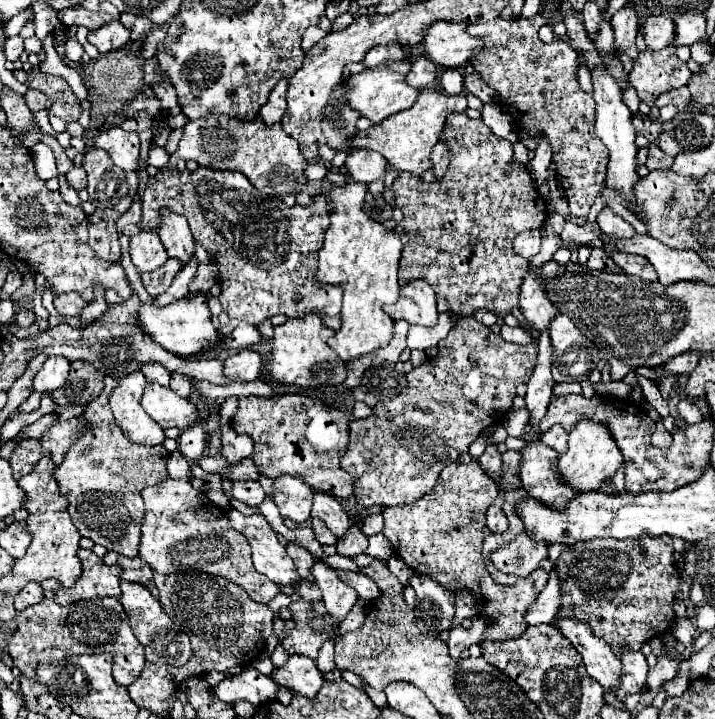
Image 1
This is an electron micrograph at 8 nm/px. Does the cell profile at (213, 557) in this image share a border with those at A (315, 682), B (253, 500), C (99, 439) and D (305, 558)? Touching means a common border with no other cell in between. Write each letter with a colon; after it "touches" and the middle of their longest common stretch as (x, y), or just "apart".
A: apart
B: apart
C: touches (144, 510)
D: apart

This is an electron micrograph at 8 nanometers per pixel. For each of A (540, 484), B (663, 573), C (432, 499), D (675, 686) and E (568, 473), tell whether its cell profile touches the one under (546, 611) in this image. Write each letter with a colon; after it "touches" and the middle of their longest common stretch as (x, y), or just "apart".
A: apart
B: touches (559, 589)
C: touches (535, 600)
D: apart
E: apart

